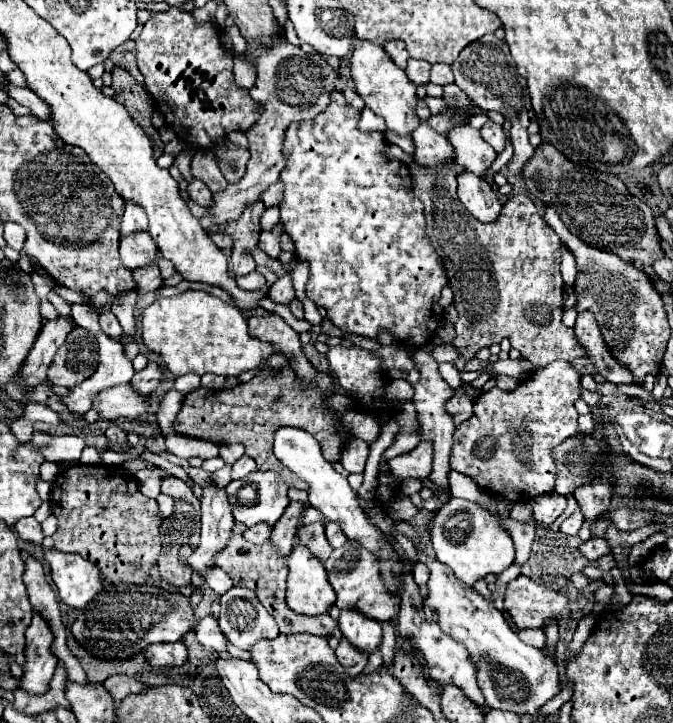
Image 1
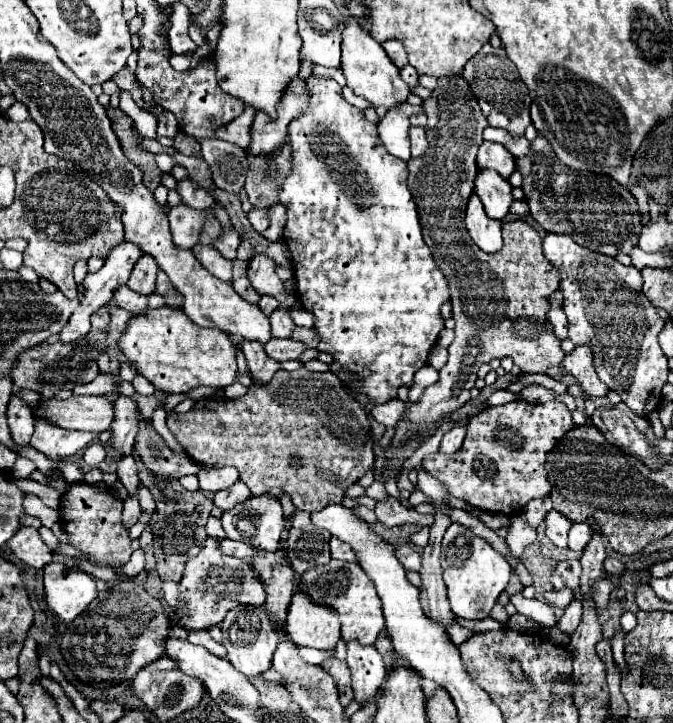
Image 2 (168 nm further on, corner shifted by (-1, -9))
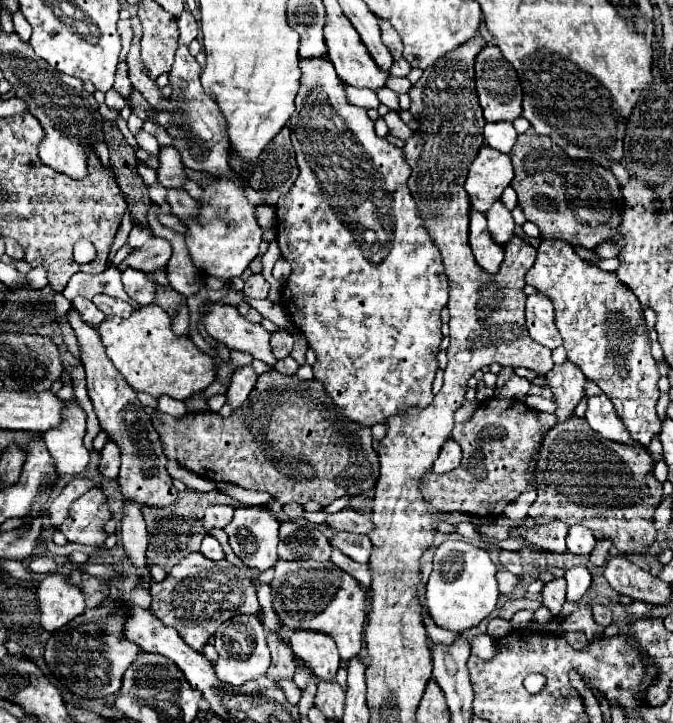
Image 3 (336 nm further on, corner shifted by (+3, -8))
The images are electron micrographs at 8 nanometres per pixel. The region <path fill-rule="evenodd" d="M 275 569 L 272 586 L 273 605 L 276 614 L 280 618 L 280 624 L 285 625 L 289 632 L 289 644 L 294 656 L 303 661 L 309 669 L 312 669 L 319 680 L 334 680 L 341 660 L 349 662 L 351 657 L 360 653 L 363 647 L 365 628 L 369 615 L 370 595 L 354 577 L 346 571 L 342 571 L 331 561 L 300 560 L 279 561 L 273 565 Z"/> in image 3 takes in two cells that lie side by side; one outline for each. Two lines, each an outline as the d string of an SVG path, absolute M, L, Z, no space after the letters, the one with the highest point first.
M300 560L279 561L275 569L272 586L273 605L288 632L311 629L331 635L338 648L341 660L349 662L363 647L365 628L369 615L370 595L354 577L342 571L331 561Z
M311 629L289 631L289 644L294 656L312 669L319 680L334 680L341 657L331 635Z

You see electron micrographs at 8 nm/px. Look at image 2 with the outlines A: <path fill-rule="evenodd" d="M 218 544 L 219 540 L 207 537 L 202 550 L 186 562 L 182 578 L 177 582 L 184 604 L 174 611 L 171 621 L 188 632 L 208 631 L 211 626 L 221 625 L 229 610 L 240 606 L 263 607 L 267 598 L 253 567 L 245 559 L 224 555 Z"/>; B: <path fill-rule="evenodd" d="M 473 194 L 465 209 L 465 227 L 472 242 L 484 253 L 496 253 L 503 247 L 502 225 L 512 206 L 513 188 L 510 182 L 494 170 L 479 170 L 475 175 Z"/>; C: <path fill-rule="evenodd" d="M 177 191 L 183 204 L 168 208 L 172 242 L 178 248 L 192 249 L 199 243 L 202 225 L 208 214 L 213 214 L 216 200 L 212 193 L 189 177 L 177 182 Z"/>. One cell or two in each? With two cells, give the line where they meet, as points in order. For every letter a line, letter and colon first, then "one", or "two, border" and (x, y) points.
A: one
B: two, border (473, 193), (477, 195), (485, 213), (489, 217), (502, 222)
C: two, border (183, 204), (186, 203), (201, 210), (213, 207)

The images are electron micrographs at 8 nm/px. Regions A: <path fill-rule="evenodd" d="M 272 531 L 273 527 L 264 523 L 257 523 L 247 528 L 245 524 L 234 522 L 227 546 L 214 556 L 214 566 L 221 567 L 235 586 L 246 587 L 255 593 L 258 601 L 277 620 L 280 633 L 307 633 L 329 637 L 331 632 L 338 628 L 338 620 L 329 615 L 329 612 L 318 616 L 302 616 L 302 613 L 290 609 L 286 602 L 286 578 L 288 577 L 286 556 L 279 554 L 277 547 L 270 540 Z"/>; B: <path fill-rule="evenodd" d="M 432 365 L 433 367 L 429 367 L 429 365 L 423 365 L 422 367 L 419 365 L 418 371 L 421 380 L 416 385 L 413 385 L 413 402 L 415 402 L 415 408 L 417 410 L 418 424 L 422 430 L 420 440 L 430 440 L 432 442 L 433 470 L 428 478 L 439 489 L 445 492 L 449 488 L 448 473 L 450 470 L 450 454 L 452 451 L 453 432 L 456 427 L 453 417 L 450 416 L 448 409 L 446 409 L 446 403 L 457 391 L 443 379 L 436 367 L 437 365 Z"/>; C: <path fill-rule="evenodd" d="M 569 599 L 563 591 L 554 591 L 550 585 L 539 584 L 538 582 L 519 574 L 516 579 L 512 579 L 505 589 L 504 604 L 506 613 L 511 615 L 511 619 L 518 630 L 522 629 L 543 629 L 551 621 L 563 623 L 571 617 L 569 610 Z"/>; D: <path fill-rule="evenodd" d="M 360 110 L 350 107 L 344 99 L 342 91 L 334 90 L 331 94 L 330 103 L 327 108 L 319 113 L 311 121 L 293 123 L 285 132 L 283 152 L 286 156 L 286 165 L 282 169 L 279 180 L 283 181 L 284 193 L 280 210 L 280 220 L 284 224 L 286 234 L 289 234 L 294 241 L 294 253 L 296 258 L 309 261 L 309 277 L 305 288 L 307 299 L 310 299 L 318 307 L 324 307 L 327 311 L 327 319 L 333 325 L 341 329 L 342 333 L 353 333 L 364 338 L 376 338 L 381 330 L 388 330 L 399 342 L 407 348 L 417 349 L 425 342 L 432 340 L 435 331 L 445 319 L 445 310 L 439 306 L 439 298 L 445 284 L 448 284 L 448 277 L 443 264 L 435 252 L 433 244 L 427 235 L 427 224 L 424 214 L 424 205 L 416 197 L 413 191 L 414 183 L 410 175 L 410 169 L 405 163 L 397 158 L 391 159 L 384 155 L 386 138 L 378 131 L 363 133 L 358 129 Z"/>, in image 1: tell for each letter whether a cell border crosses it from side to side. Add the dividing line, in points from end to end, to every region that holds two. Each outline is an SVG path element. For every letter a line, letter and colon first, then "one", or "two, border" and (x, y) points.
A: two, border (248, 528), (243, 534), (243, 537), (248, 541), (260, 544), (267, 539), (269, 540)
B: one
C: one
D: one

